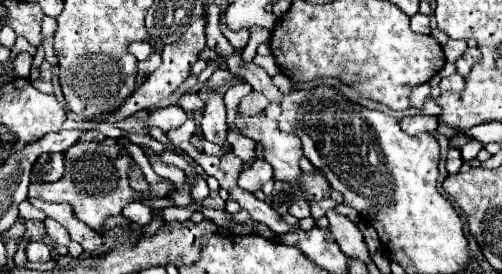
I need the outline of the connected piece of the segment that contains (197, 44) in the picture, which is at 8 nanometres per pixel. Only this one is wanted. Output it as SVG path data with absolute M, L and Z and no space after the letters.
M200 17L198 21L194 21L194 23L188 27L188 31L186 31L176 43L166 45L164 51L162 51L162 63L160 63L160 67L146 79L146 83L140 85L140 87L128 97L128 101L124 101L124 105L122 105L120 109L116 109L116 113L108 113L108 115L98 117L98 119L94 119L94 121L98 121L98 123L102 123L102 121L120 121L120 119L126 119L126 117L134 115L136 111L142 111L142 109L148 109L148 107L158 105L162 99L168 99L168 97L182 85L182 81L190 75L190 65L198 59L196 55L206 47L204 25L206 25L206 21L204 21L204 17Z

